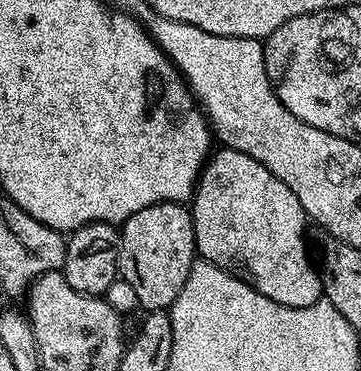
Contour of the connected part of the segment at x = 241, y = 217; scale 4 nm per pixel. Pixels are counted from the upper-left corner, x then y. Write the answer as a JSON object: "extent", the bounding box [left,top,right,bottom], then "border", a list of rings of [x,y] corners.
{"extent":[192,147,323,307],"border":[[[222,147],[219,150],[219,153],[218,150],[211,152],[206,164],[203,165],[202,174],[198,176],[198,188],[194,190],[192,198],[194,243],[197,256],[203,261],[212,262],[216,267],[226,269],[229,273],[233,273],[235,277],[241,279],[241,281],[247,281],[256,292],[268,295],[268,299],[272,299],[284,307],[308,307],[312,303],[323,300],[323,278],[320,276],[316,265],[316,270],[314,270],[314,265],[310,262],[310,253],[306,250],[306,225],[308,226],[308,218],[304,207],[300,207],[300,199],[296,199],[296,195],[292,195],[292,190],[289,187],[284,187],[284,183],[280,183],[280,179],[276,179],[276,175],[272,175],[272,171],[268,171],[268,167],[264,167],[256,159],[252,159],[235,149]]]}

